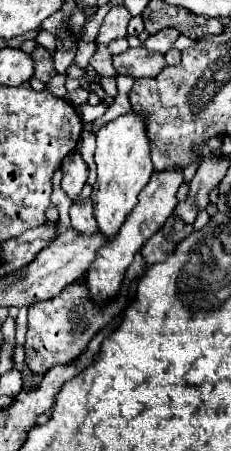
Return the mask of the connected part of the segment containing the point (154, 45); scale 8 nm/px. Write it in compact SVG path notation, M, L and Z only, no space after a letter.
M167 28L167 30L155 32L155 34L151 34L151 36L147 38L145 48L157 50L157 52L165 54L165 52L175 44L175 40L177 40L179 36L181 36L181 34L179 34L179 30L175 30L175 28Z

